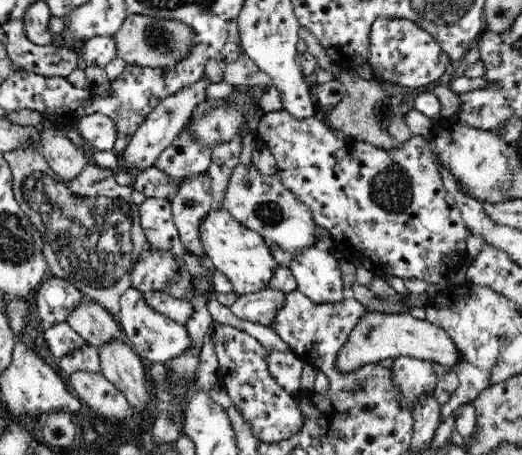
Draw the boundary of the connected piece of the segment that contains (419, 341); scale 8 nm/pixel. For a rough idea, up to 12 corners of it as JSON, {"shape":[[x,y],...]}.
{"shape":[[366,311],[343,372],[399,356],[460,367],[447,332],[410,312]]}

